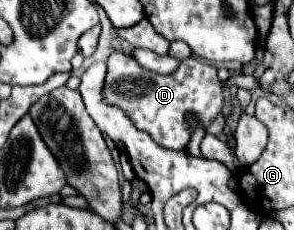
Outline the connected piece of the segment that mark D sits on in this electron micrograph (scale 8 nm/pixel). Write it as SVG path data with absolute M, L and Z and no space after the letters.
M115 51L107 59L103 101L119 107L121 111L125 109L125 115L133 121L133 125L145 131L157 145L165 149L185 149L193 133L187 115L193 115L199 125L209 127L221 113L225 97L217 69L201 59L189 57L181 61L175 73L159 75L141 67L133 57Z

